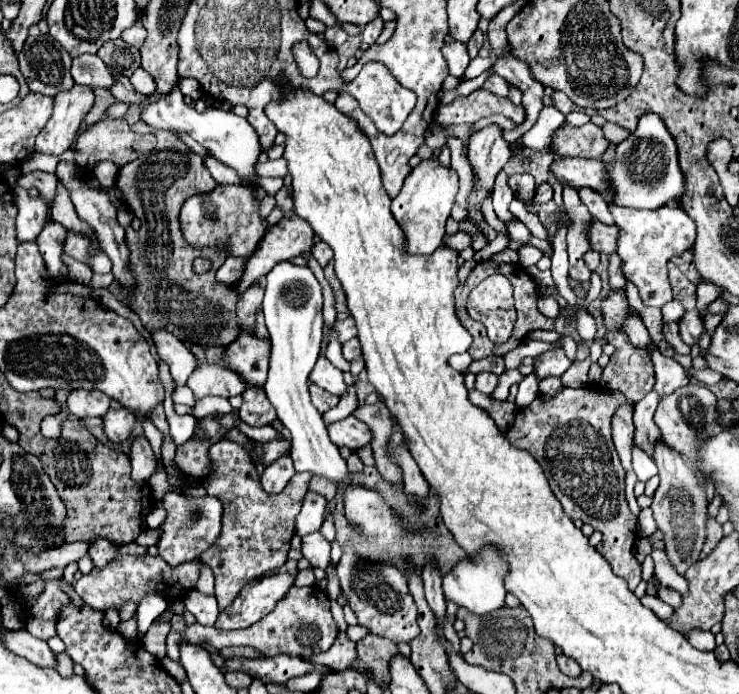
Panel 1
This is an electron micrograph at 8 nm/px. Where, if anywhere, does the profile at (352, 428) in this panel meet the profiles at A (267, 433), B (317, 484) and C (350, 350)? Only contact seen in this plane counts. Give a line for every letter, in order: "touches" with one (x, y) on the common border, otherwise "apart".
A: apart
B: apart
C: apart

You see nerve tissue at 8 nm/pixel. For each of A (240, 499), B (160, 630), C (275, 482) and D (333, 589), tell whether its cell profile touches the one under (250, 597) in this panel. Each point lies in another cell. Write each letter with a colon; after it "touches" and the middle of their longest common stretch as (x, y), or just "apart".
A: touches (250, 582)
B: apart
C: apart
D: apart

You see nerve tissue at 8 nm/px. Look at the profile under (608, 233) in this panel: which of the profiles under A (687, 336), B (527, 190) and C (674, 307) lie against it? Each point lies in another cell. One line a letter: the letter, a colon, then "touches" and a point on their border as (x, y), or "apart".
A: apart
B: apart
C: apart

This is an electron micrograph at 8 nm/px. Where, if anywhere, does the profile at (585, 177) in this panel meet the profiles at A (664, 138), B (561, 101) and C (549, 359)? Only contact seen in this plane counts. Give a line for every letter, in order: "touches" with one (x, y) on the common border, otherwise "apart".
A: touches (604, 178)
B: apart
C: apart

